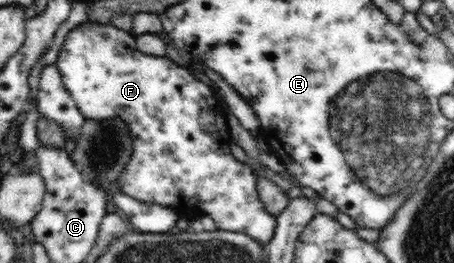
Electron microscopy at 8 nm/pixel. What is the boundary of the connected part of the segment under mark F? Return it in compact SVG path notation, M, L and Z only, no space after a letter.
M92 22L91 24L82 23L66 36L64 45L60 47L57 62L55 63L58 71L60 71L64 87L71 94L71 98L75 101L76 107L85 119L112 120L113 118L119 118L129 126L133 145L128 162L118 175L117 186L122 192L143 203L159 204L169 209L174 208L176 212L180 212L180 208L186 206L186 208L194 210L195 214L209 215L216 223L216 228L230 232L246 233L253 240L258 240L263 246L267 247L275 233L277 225L276 217L266 212L263 202L258 196L256 190L256 175L251 172L251 168L246 162L238 161L230 151L229 145L232 143L232 138L230 137L231 130L226 123L226 112L224 112L224 108L218 106L219 102L217 102L214 92L208 84L200 81L186 67L172 61L167 55L160 57L142 53L135 44L135 38L136 34L133 31L120 31L118 28L112 26L112 24L98 24L97 22Z

